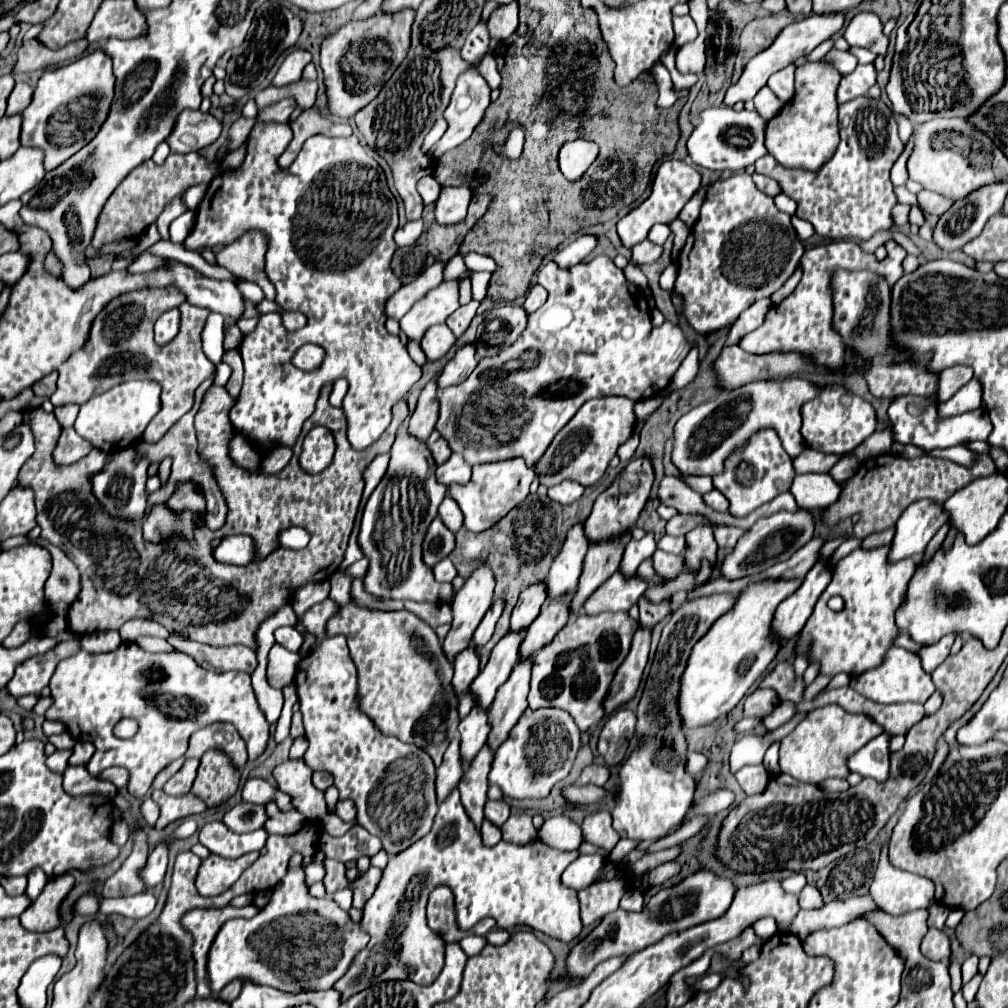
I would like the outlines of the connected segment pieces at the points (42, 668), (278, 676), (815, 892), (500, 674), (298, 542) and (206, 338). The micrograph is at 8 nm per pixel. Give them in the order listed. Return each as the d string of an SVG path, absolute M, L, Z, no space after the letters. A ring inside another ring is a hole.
M63 641L57 645L57 649L51 649L49 653L29 657L29 661L23 661L17 665L13 679L7 685L7 691L13 697L23 697L23 695L39 695L47 685L49 679L57 667L57 663L73 653L77 653L79 643L77 641Z
M275 643L269 651L269 663L267 663L267 681L271 687L285 687L293 681L297 673L297 665L301 657L297 653L287 651L283 645Z
M807 884L799 894L800 908L819 909L823 906L823 898L817 887Z
M507 633L493 647L485 669L471 683L469 693L473 693L477 697L475 705L481 705L481 709L487 709L493 703L497 689L509 679L509 673L513 671L513 665L519 659L521 639L523 639L521 633Z
M289 527L279 531L277 543L285 549L303 549L309 543L309 533L303 527Z
M211 315L205 325L205 331L201 333L201 339L203 339L203 351L217 365L221 363L221 357L223 357L223 337L225 337L223 317Z

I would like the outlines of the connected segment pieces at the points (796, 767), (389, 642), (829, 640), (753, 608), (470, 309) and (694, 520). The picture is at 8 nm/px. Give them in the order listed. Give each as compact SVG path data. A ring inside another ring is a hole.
M825 705L821 709L811 711L787 737L781 739L779 767L783 773L797 777L797 781L813 785L819 785L819 781L831 777L847 779L847 775L851 773L847 765L849 757L881 733L881 725L869 721L869 717L845 713L845 709L839 709L839 705Z
M347 603L341 607L325 627L325 637L333 635L347 635L347 643L351 649L351 657L357 667L359 675L359 709L377 723L377 729L385 735L397 737L405 743L417 745L419 749L425 749L435 765L441 765L443 753L451 739L457 735L459 715L457 715L457 697L451 687L453 679L453 665L447 661L441 649L441 641L437 639L435 631L421 621L417 615L409 611L369 611L355 607L353 603Z
M889 545L873 549L873 551L855 549L853 553L843 557L831 569L831 583L821 593L811 619L807 621L803 631L799 633L797 649L795 649L795 655L807 657L809 665L813 661L819 663L819 675L835 677L837 673L847 673L851 677L859 677L861 673L865 673L869 669L875 669L877 665L881 665L885 653L889 651L889 647L893 645L895 637L899 635L899 629L895 625L895 613L905 603L907 585L909 585L909 581L913 577L913 571L915 571L915 561L913 559L903 559L903 561L897 561L897 563L887 563L887 551L889 551ZM833 595L841 595L843 597L845 607L841 611L831 611L827 607L827 601Z
M801 579L751 583L739 595L735 607L719 617L695 643L679 685L679 713L683 725L695 729L713 723L717 717L727 715L745 697L749 687L763 675L779 649L777 641L769 635L773 613L777 605L799 585Z
M467 303L467 305L461 305L457 313L452 313L447 318L446 324L457 338L462 336L469 327L475 317L475 309L477 309L477 303Z
M677 513L667 521L667 535L685 535L687 531L695 529L697 525L715 527L713 521L705 521L705 517L693 517L691 513Z

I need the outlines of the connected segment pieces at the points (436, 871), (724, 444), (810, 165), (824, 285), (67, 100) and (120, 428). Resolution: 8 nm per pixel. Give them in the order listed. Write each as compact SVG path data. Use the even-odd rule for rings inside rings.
M455 787L449 797L439 805L437 817L433 821L433 829L421 837L421 841L415 841L409 849L397 853L397 857L391 857L387 867L383 869L383 877L373 893L373 897L363 907L363 919L361 929L371 937L365 949L357 953L353 959L353 965L349 967L349 973L333 985L335 991L341 993L341 1003L353 997L355 993L371 987L379 981L391 981L391 979L409 979L417 985L431 985L441 969L443 969L443 951L445 941L443 937L433 931L427 925L427 897L437 885L449 885L455 895L455 923L459 929L467 931L477 921L485 917L497 919L499 929L511 929L515 925L529 925L545 935L557 937L561 941L571 941L581 933L581 917L579 917L579 897L575 889L569 889L561 883L561 873L565 867L577 859L579 851L557 851L535 839L529 845L509 845L501 841L495 847L485 847L481 843L481 835L475 831L475 825L469 821L461 801L459 801L459 789Z
M789 377L779 381L755 381L741 389L719 393L715 399L691 409L675 425L673 453L675 467L683 467L683 473L693 475L717 475L725 469L725 457L739 453L757 429L773 429L783 441L783 449L791 459L799 457L805 449L801 437L801 405L817 397L819 385L801 377Z
M805 63L795 71L795 95L777 117L767 123L765 131L765 147L771 157L775 157L781 165L791 169L817 171L825 161L829 161L831 153L837 151L841 141L839 123L837 123L837 85L841 81L841 73L827 63Z
M893 239L887 241L887 257L883 261L877 261L873 253L863 253L855 241L833 241L825 245L817 245L813 249L807 249L801 257L803 265L803 277L795 291L783 299L779 305L771 305L765 321L761 327L755 331L747 333L741 339L741 349L747 353L771 353L771 351L801 351L801 353L811 353L817 357L821 365L827 367L841 367L843 365L843 345L841 345L841 335L837 329L833 329L833 301L831 301L831 277L837 269L845 271L871 271L887 279L889 285L895 285L901 275L903 267L901 261L905 259L907 251Z
M93 51L79 61L59 67L55 71L45 71L35 87L31 105L23 111L23 127L21 127L21 145L23 147L37 147L45 153L45 171L53 171L61 163L65 163L71 155L75 155L79 149L83 149L99 131L101 123L105 121L105 115L109 111L111 99L113 99L113 71L111 71L111 59L101 51Z
M127 381L121 383L85 405L81 405L79 417L75 421L75 431L87 439L93 447L105 451L105 453L117 453L127 447L133 447L141 441L141 435L147 427L147 423L157 415L161 401L159 401L161 387L155 381Z

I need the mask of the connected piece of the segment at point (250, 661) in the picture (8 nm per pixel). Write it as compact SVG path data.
M171 635L167 639L175 649L187 653L189 657L193 657L203 669L209 671L217 671L217 673L225 673L231 669L237 671L245 671L251 673L257 667L257 659L255 659L255 651L245 647L245 645L229 645L229 647L211 647L211 645L203 645L197 641L189 641L183 637L175 637Z

